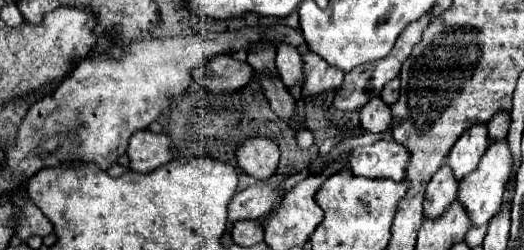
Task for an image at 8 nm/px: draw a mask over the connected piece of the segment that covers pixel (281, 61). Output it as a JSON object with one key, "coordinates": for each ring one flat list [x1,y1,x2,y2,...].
{"coordinates":[[287,43,277,45,277,69,285,85,291,85,295,81,303,83,303,61,295,47,287,47]]}

